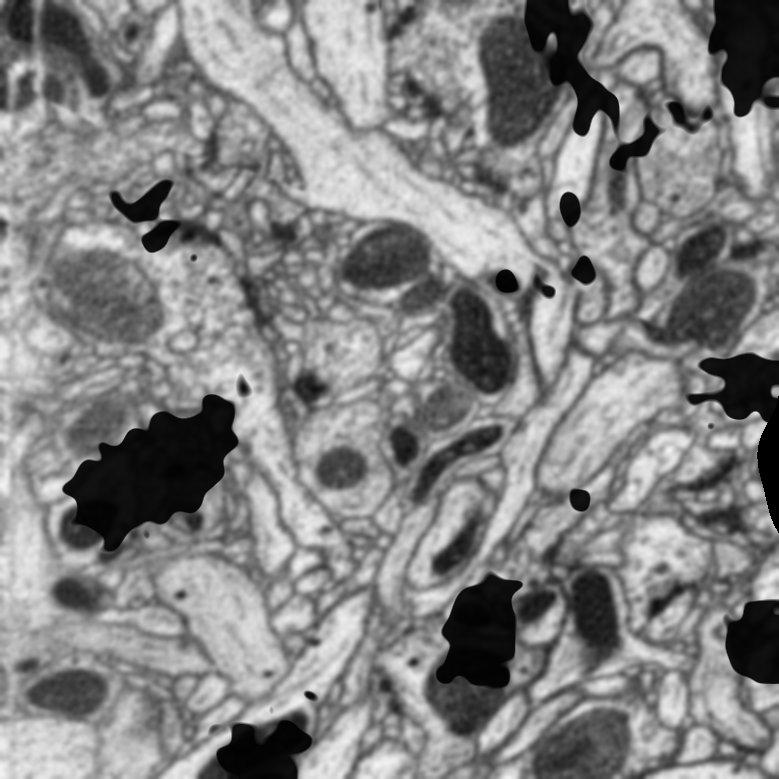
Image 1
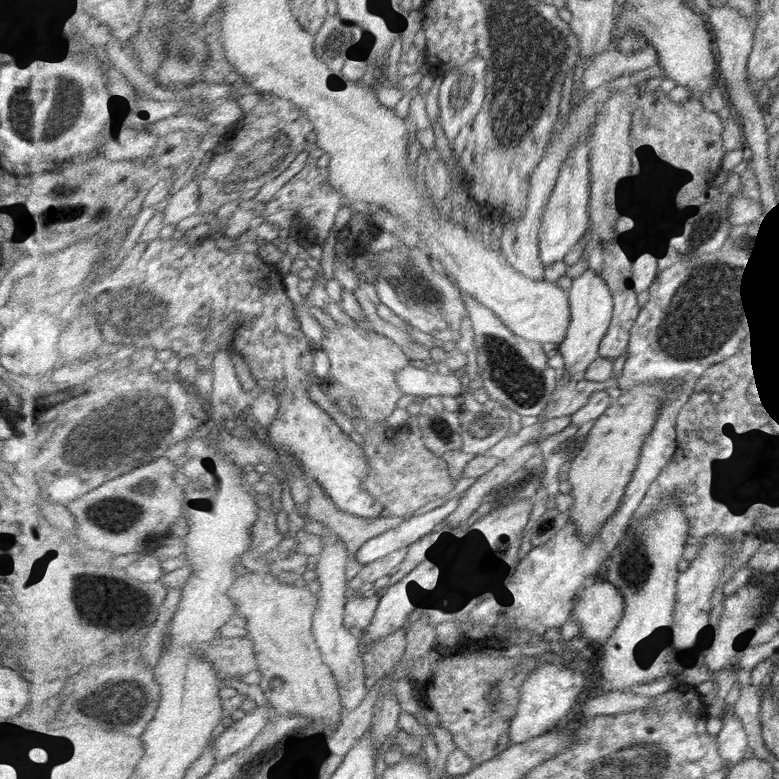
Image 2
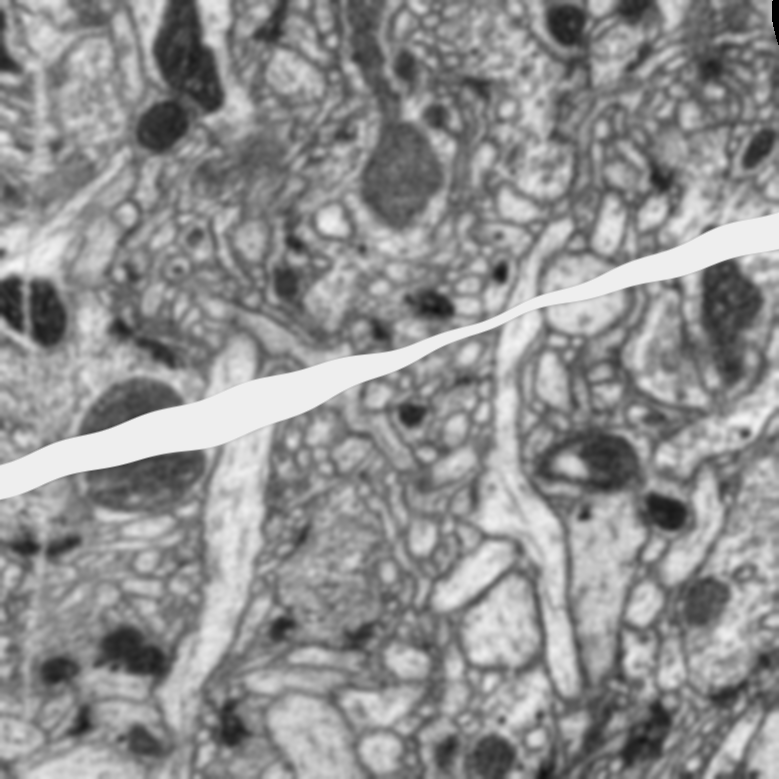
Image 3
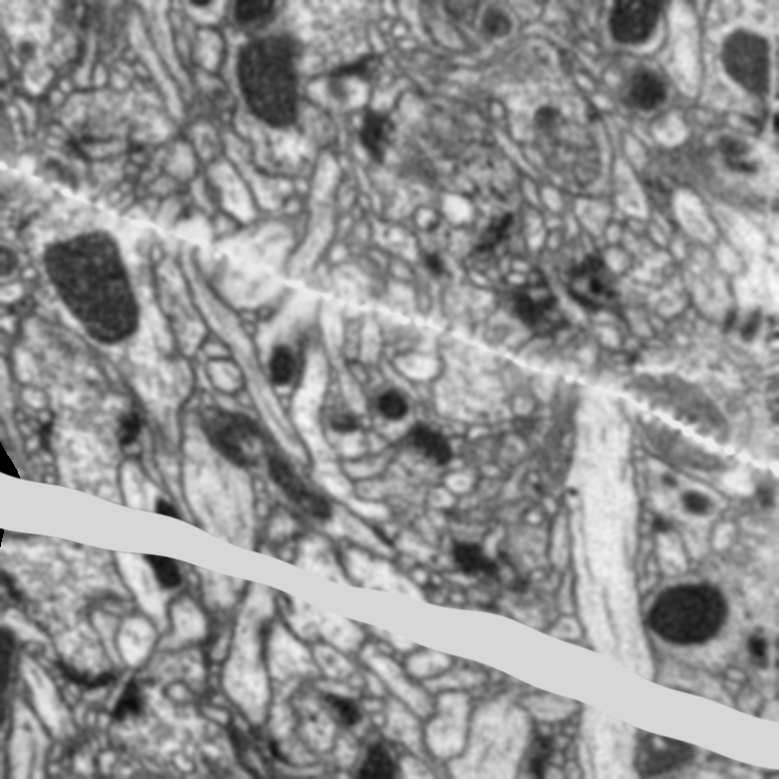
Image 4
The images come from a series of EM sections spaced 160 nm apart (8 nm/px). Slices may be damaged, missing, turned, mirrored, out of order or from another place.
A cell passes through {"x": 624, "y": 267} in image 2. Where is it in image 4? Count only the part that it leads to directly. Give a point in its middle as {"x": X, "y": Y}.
{"x": 189, "y": 330}

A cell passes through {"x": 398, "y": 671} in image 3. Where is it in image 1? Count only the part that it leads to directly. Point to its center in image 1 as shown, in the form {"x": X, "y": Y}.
{"x": 298, "y": 614}

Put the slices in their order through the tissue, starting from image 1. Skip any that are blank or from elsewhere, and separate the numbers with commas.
1, 2, 4, 3

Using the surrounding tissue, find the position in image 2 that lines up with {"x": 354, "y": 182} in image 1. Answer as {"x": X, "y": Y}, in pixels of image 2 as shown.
{"x": 362, "y": 171}

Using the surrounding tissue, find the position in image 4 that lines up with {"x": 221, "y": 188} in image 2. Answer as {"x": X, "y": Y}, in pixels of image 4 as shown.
{"x": 591, "y": 176}

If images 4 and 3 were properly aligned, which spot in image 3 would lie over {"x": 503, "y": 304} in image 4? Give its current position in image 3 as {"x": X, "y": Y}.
{"x": 276, "y": 307}

